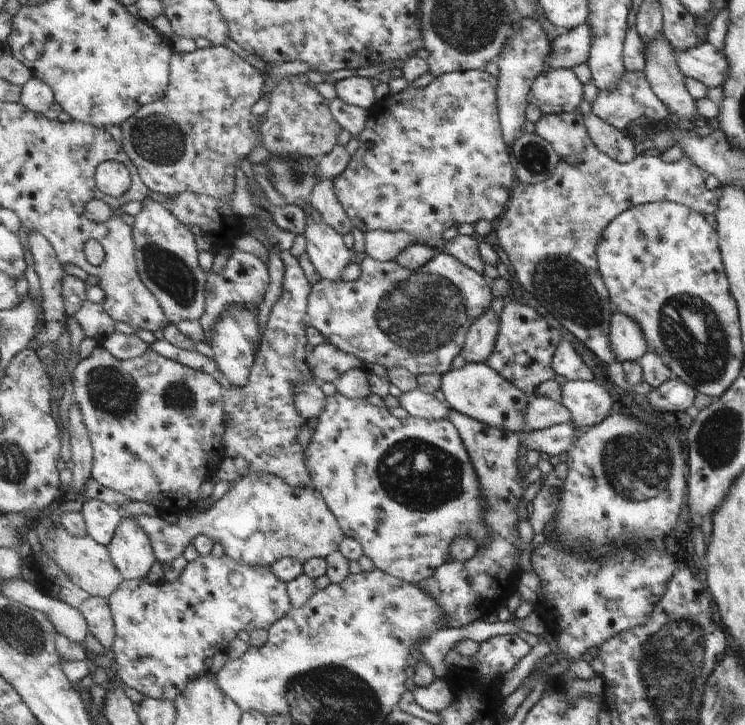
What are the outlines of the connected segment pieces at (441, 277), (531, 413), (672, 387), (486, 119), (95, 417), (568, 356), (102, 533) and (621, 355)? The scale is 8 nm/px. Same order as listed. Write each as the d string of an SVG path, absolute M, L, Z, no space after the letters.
M439 252L427 266L415 270L403 270L399 262L379 262L373 256L363 256L359 260L361 278L357 282L329 282L321 280L313 286L309 300L309 324L323 332L329 344L335 344L345 354L357 356L363 362L373 362L391 368L407 368L413 374L449 374L453 370L453 360L463 354L469 330L491 306L491 292L487 288L485 276L455 258L453 254Z
M533 396L525 406L525 428L519 434L537 432L557 424L567 424L567 422L571 422L571 414L561 402Z
M673 378L649 392L645 398L657 412L689 412L695 396L697 392L687 382Z
M469 70L469 72L453 72L453 74L445 74L441 78L435 78L435 82L431 82L427 88L417 88L415 82L413 82L413 84L407 86L405 92L387 94L369 112L371 112L371 118L367 122L367 128L357 138L359 140L359 150L351 158L349 168L343 172L343 176L335 180L335 192L339 196L339 202L343 204L343 210L353 220L355 228L359 228L363 234L369 234L369 232L375 232L375 230L409 232L411 236L415 236L415 240L419 244L431 244L431 246L439 248L445 242L443 240L445 230L449 230L457 222L459 224L463 224L463 222L475 224L477 220L483 220L483 218L493 222L495 218L505 214L503 208L505 208L505 202L509 202L507 200L507 188L513 180L513 172L511 172L511 166L509 166L511 156L505 154L505 142L501 138L501 124L497 124L499 106L497 106L497 80L495 80L495 76L489 76L485 70Z
M95 346L91 358L73 368L73 402L79 404L95 450L93 478L103 486L131 496L133 502L157 506L163 514L185 516L197 506L201 484L219 470L225 450L225 388L207 372L175 362L157 350L137 360L119 360L107 348Z
M561 340L555 348L551 368L555 374L567 378L569 382L591 382L595 376L591 374L591 368L583 364L583 358L579 358L579 354L565 340Z
M81 500L79 508L87 520L89 536L99 544L109 546L115 538L117 528L125 522L117 506L109 506L107 502L101 500Z
M613 310L609 324L609 344L617 362L637 362L645 352L647 344L641 326L623 312Z

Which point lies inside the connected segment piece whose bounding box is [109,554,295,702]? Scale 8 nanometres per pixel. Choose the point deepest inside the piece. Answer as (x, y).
(165, 632)

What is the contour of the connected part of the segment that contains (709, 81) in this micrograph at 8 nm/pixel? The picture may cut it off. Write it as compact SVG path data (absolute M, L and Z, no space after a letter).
M699 44L675 52L675 64L685 78L699 80L707 88L717 88L727 80L727 62L721 52L715 52L709 44Z

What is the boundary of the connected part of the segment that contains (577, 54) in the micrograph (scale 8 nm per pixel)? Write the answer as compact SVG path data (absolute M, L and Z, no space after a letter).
M585 24L567 30L563 36L557 36L553 40L553 52L545 58L549 70L571 70L577 64L587 62L589 50L591 50L593 34L591 28Z

